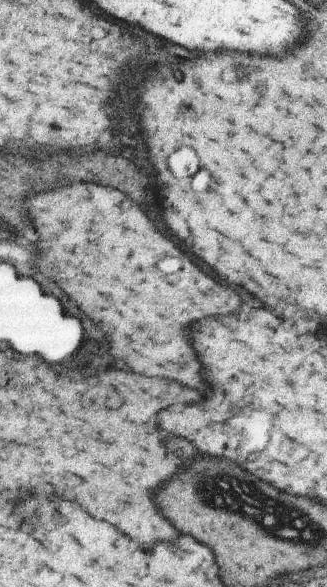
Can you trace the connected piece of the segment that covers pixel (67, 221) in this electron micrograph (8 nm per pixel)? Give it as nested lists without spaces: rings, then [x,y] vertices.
[[[77,182],[31,196],[27,208],[35,228],[43,234],[37,268],[55,280],[109,336],[111,354],[125,360],[135,372],[177,378],[181,384],[205,390],[207,384],[199,374],[201,364],[189,344],[187,328],[191,322],[211,316],[213,308],[215,314],[237,312],[243,304],[237,290],[205,274],[155,228],[139,204],[117,188]]]

